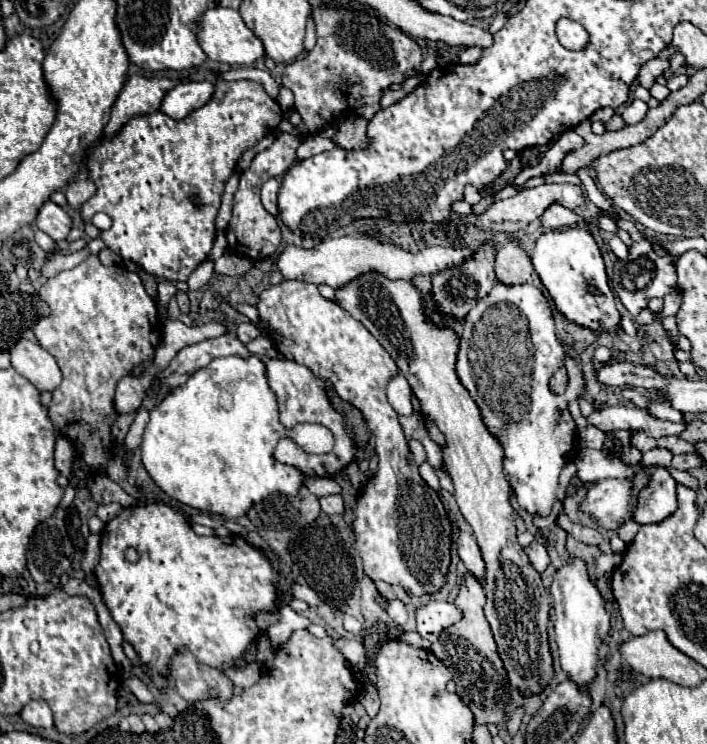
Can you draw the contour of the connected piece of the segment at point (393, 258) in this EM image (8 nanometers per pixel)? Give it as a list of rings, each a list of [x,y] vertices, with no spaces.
[[[342,236],[342,238],[328,238],[320,246],[312,250],[304,250],[298,246],[286,246],[278,258],[278,268],[286,280],[310,282],[310,284],[328,284],[332,288],[342,288],[350,280],[364,276],[368,272],[376,272],[386,276],[388,280],[412,280],[416,276],[436,274],[454,266],[464,264],[474,256],[474,248],[462,246],[428,246],[424,250],[412,252],[392,242],[380,242],[372,236]]]

